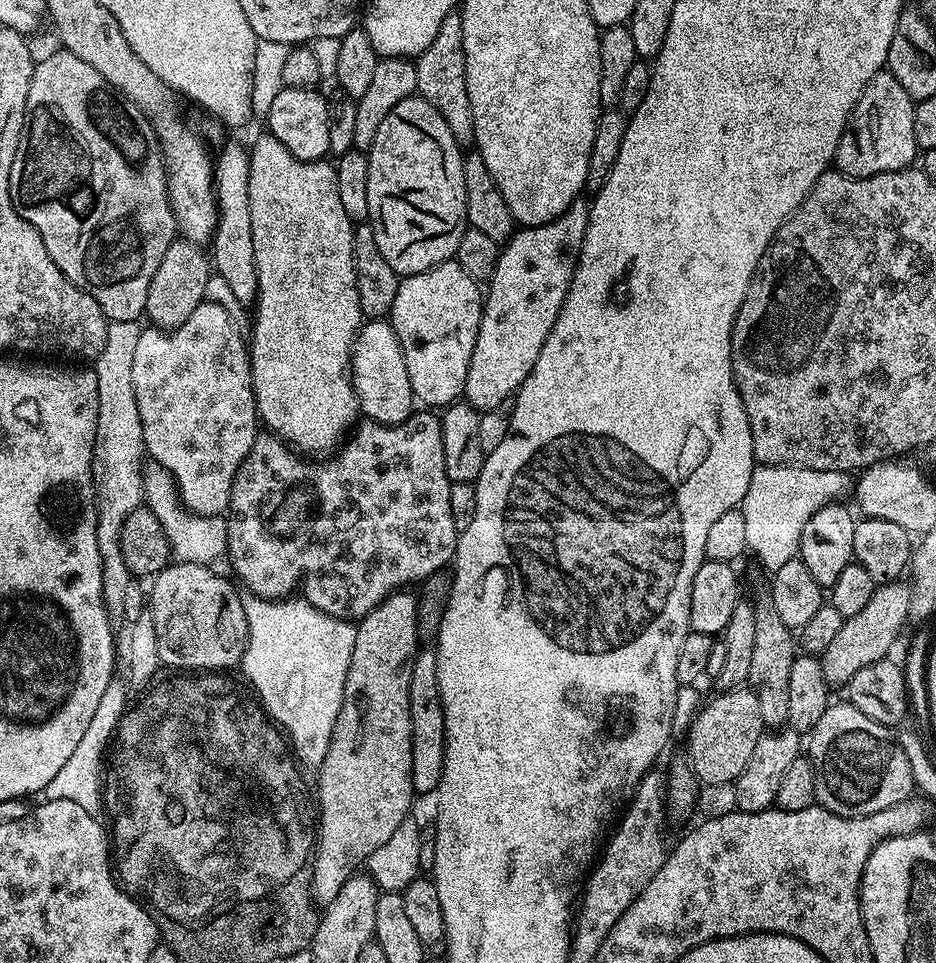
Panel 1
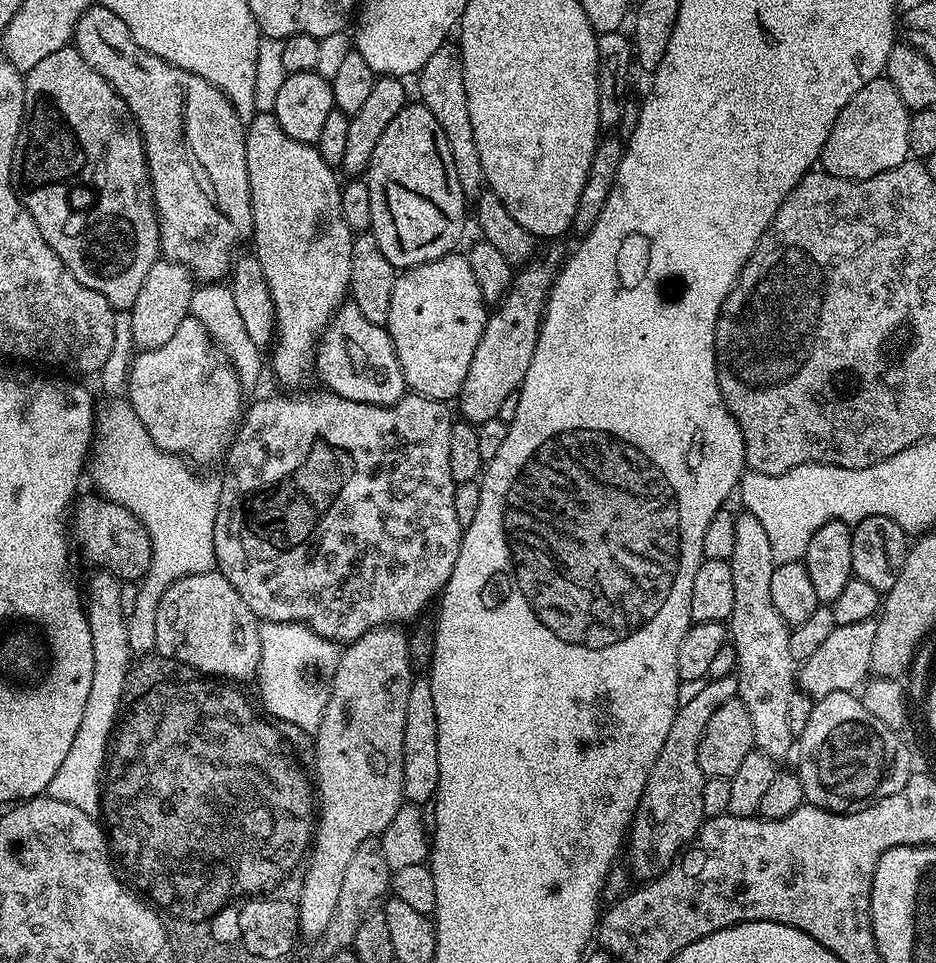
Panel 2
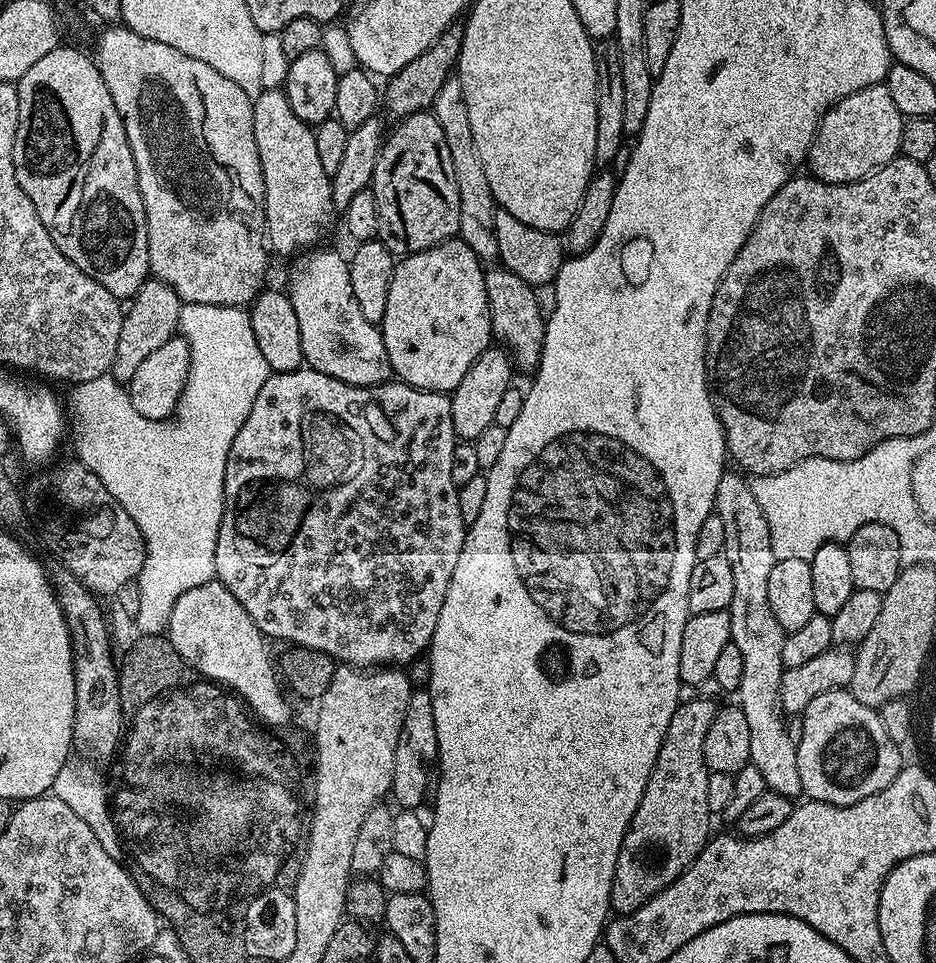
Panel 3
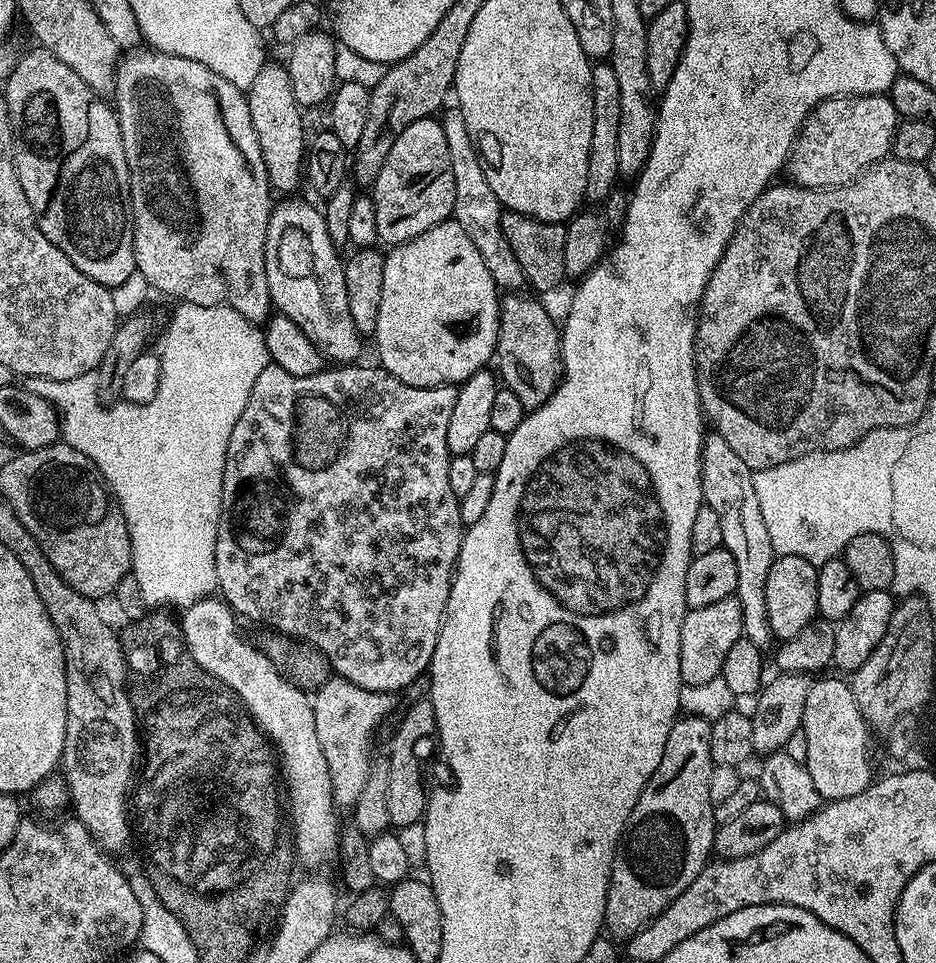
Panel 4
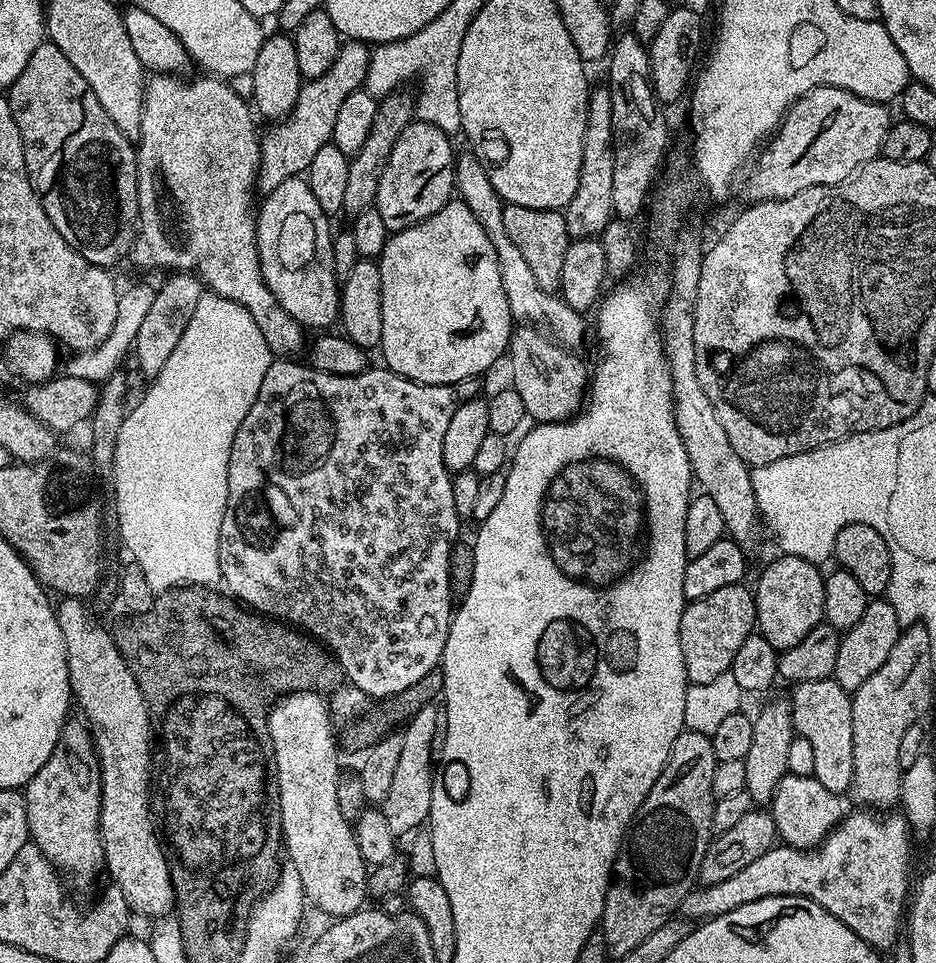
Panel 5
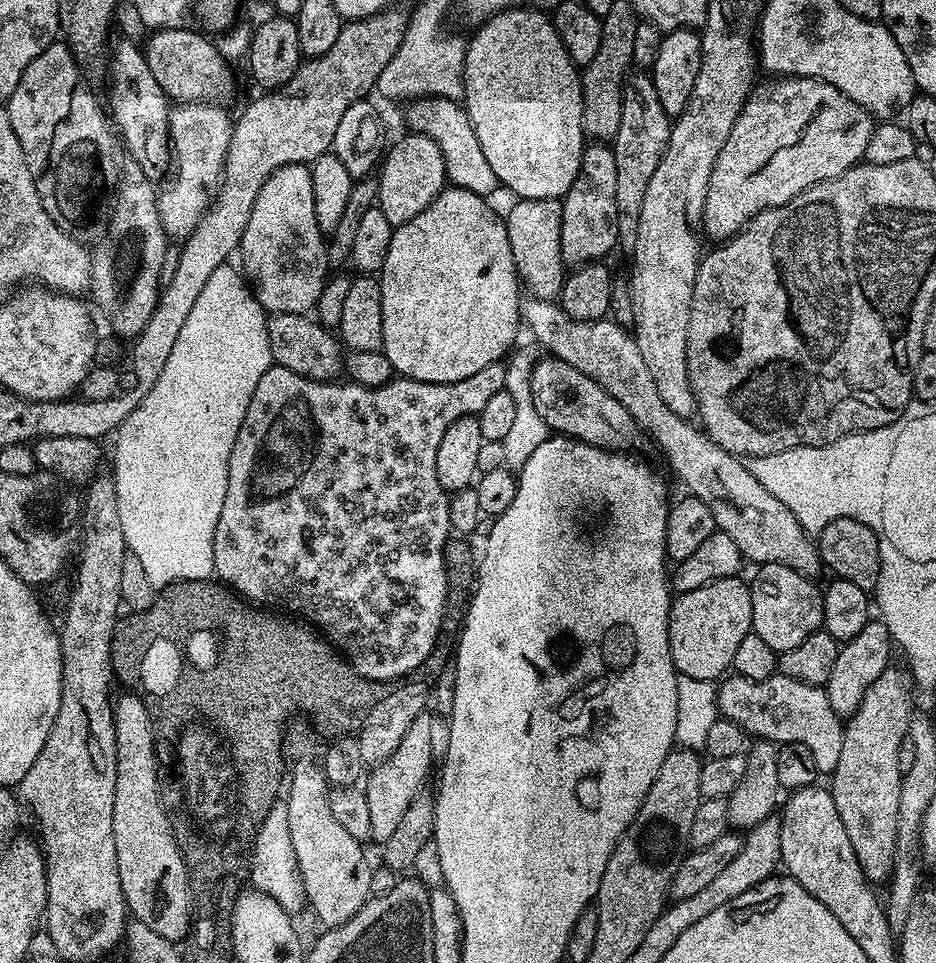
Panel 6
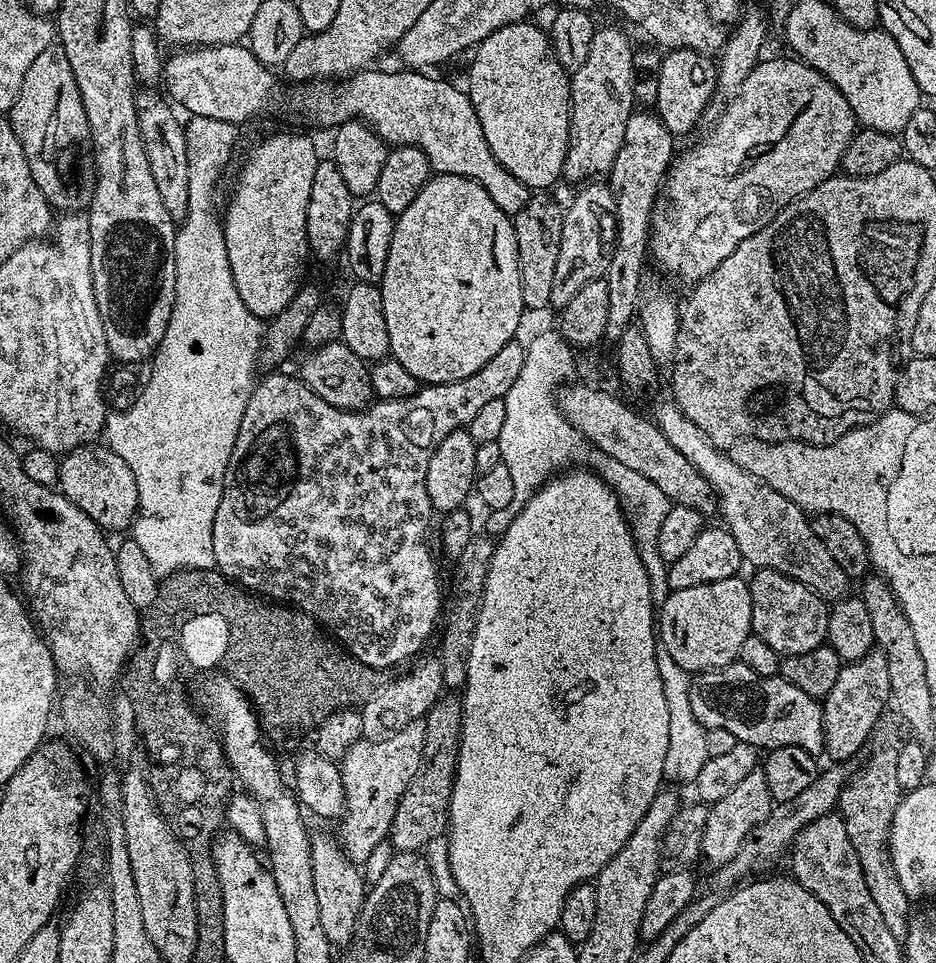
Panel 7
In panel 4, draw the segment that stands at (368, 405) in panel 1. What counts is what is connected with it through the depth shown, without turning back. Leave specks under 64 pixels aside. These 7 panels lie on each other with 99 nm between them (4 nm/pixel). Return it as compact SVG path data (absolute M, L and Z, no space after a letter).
M296 198L285 199L288 200L285 204L277 203L268 220L268 237L264 247L268 296L272 299L275 311L297 324L306 338L310 338L310 342L318 346L324 357L340 366L351 365L359 361L356 359L363 354L365 341L350 314L350 298L346 298L346 274L344 260L340 256L341 249L330 238L330 230L326 230L323 211L317 205L315 208L312 204L292 199Z

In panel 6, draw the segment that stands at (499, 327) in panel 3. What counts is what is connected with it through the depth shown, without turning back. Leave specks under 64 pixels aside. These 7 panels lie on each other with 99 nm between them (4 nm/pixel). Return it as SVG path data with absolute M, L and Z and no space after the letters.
M548 354L537 359L530 374L530 394L534 410L542 414L542 422L553 433L567 436L582 444L594 444L609 450L624 450L632 440L632 431L637 431L636 420L602 386L598 386L582 370L574 370L566 362Z

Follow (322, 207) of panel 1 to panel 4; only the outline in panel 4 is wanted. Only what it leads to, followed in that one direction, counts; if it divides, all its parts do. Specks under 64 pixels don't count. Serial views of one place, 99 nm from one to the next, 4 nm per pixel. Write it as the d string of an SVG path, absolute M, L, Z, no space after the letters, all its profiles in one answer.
M265 62L254 78L254 86L246 89L250 118L262 146L262 158L266 162L268 183L277 193L292 194L306 172L306 136L304 140L305 113L294 98L294 86L283 63Z

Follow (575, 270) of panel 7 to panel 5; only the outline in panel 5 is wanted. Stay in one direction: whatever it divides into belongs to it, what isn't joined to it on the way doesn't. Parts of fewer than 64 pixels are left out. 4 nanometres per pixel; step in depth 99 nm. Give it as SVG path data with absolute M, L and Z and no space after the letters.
M607 86L593 87L588 94L588 117L586 118L586 134L582 142L582 170L578 178L578 190L574 190L574 198L570 198L567 208L563 209L566 218L566 230L572 238L596 238L603 228L614 217L612 207L614 197L610 194L610 186L614 182L614 150L612 149L612 91Z

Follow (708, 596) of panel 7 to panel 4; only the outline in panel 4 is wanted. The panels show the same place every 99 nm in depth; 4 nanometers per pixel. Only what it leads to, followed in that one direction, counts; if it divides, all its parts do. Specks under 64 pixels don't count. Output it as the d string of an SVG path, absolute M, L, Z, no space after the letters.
M736 595L722 598L710 606L689 608L684 613L680 631L681 685L702 686L702 682L710 682L715 676L719 676L730 646L734 646L734 642L741 640L743 635L742 606Z

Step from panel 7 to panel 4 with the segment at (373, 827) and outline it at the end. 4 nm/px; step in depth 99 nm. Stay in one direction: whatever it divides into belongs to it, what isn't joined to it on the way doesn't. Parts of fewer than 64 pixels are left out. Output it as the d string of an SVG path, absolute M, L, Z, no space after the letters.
M431 699L412 700L408 713L400 720L396 733L392 736L392 753L386 757L388 765L388 785L390 818L397 829L423 821L428 806L429 793L424 792L424 776L420 773L420 760L416 757L416 747L427 736L436 736L436 719Z

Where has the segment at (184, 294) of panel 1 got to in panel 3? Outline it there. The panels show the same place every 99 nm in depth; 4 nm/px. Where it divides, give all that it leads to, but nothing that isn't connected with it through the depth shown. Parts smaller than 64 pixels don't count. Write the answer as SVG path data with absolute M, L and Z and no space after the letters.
M155 278L144 281L144 285L136 295L127 301L122 330L118 330L118 350L114 350L114 362L110 375L123 385L138 371L138 366L158 346L166 346L173 336L177 335L180 327L180 305L178 294L166 282Z

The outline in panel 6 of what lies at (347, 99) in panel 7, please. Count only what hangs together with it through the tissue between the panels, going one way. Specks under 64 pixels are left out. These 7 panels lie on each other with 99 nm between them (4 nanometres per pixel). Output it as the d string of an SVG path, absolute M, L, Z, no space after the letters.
M436 98L431 102L409 103L407 108L409 129L434 138L442 154L442 162L448 175L447 183L485 198L491 197L491 192L498 188L498 181L494 170L490 170L490 162L486 162L486 154L482 154L482 146L478 146L474 126L470 126L470 118L463 107L455 100Z

